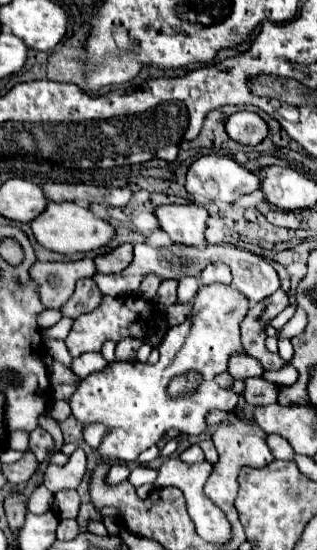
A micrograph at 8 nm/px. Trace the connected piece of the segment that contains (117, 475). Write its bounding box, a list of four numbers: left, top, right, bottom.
[105,466,129,486]

